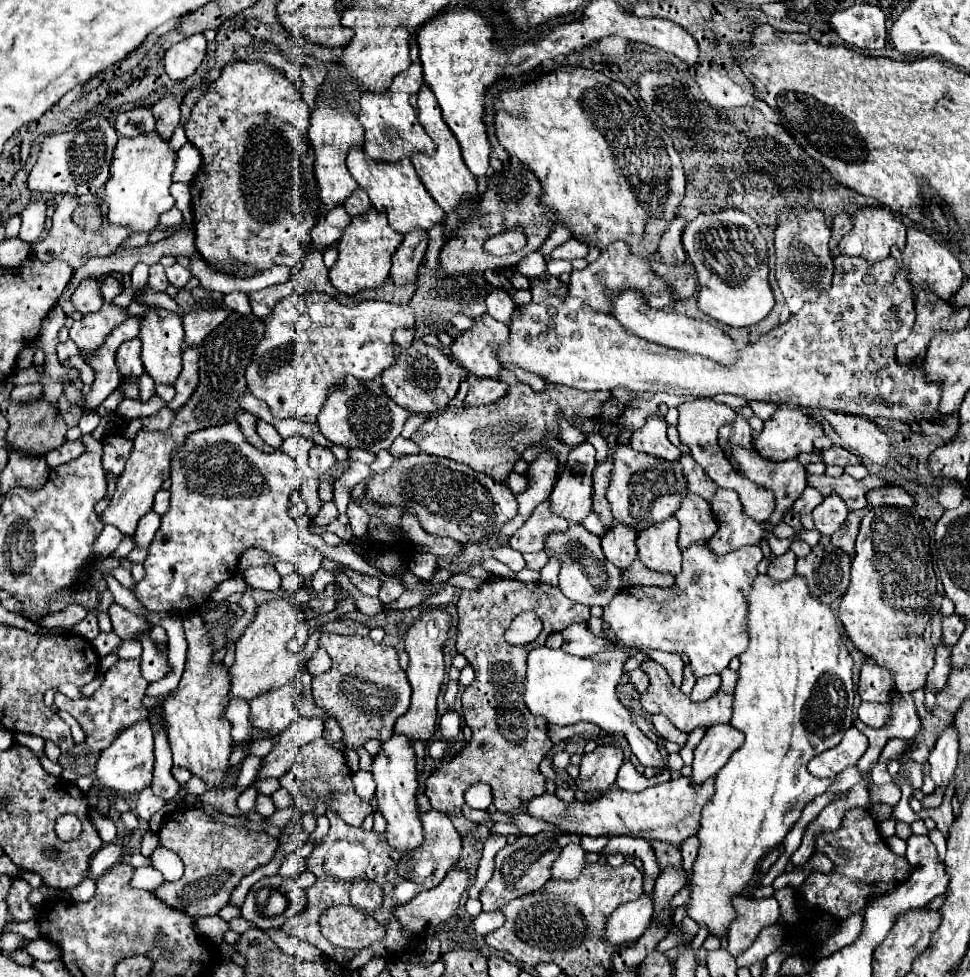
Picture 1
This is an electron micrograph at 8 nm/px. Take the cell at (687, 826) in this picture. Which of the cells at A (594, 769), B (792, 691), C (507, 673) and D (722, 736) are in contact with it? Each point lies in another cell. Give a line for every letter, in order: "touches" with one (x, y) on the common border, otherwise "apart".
A: touches (601, 791)
B: touches (704, 806)
C: touches (532, 797)
D: touches (701, 783)

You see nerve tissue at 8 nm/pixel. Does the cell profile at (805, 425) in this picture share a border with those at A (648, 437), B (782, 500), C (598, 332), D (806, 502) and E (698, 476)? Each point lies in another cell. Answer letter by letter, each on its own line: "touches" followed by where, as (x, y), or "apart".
A: apart
B: touches (770, 460)
C: touches (791, 406)
D: apart
E: apart

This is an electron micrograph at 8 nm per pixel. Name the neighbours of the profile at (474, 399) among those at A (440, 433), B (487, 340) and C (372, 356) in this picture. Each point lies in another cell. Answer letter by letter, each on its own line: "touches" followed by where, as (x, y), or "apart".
A: touches (489, 403)
B: touches (485, 378)
C: apart

